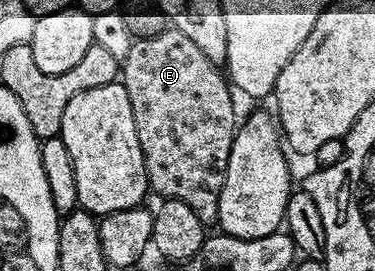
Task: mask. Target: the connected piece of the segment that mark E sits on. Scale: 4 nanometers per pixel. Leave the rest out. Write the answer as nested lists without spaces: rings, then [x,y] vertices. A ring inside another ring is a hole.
[[[169,29],[158,33],[158,37],[132,40],[130,53],[126,53],[126,57],[122,60],[122,82],[126,89],[126,97],[130,97],[130,109],[134,113],[134,129],[138,129],[138,145],[142,145],[142,157],[146,165],[149,188],[155,194],[157,191],[157,196],[186,201],[186,205],[190,205],[190,209],[194,209],[194,213],[198,213],[198,217],[205,225],[215,224],[218,217],[218,197],[226,177],[226,165],[230,161],[230,149],[238,126],[236,103],[232,100],[234,91],[225,72],[217,64],[212,63],[210,57],[206,57],[206,53],[202,53],[202,49],[198,49],[198,45],[194,45],[194,41],[190,41],[190,37],[186,37],[186,33]]]

